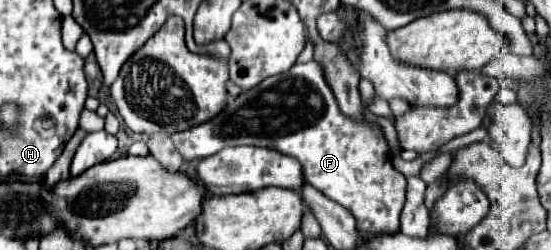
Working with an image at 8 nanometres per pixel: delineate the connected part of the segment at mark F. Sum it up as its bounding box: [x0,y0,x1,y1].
[170,62,406,234]

